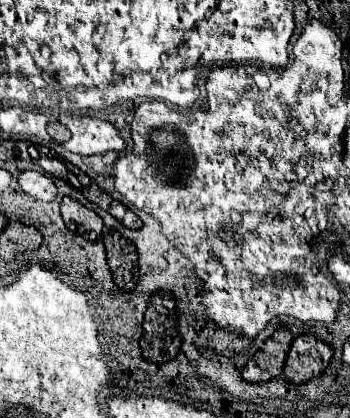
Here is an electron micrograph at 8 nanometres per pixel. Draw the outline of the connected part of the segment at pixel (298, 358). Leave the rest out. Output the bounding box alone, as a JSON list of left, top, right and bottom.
[284,334,332,384]

